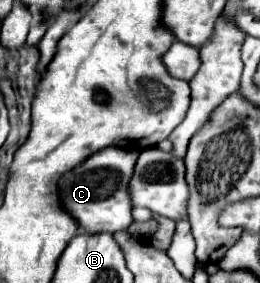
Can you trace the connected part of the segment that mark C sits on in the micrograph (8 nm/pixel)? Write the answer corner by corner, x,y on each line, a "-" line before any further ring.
108,147
100,153
92,153
92,157
86,157
80,167
68,171
58,181
56,193
60,205
74,221
78,221
78,227
82,227
86,233
114,233
132,225
128,179
132,177
136,157
138,151
130,151
124,147

